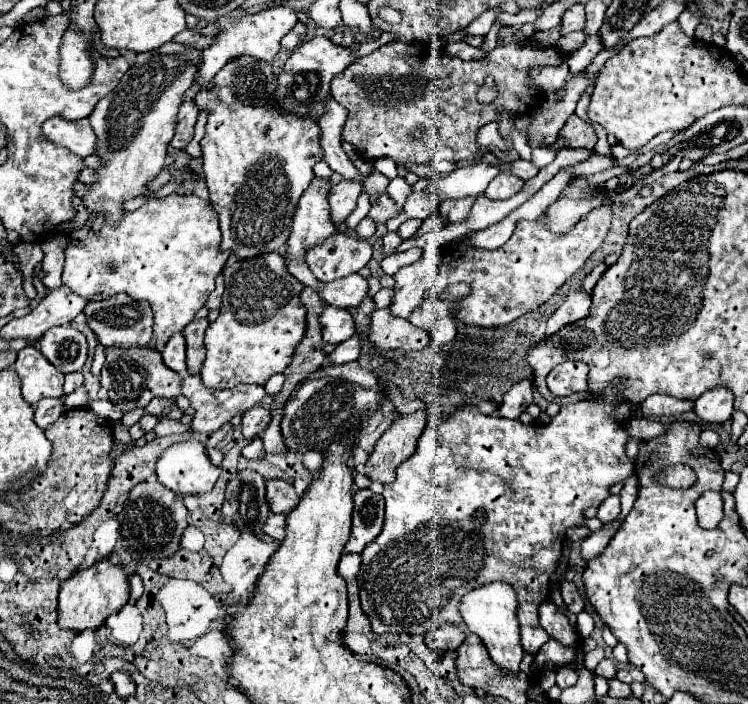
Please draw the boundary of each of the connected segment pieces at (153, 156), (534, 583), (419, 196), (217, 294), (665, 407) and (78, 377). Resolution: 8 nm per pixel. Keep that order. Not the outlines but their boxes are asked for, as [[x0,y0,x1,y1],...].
[[84,40,200,222],[358,390,634,672],[386,192,442,230],[206,276,224,310],[640,396,694,416],[64,372,84,394]]

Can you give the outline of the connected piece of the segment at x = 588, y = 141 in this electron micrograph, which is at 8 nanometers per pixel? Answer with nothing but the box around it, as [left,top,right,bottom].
[560,114,596,148]

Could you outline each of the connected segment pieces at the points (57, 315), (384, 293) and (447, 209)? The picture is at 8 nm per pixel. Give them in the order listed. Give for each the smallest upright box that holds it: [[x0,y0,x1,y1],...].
[[6,286,100,340],[374,288,394,308],[440,196,476,222]]

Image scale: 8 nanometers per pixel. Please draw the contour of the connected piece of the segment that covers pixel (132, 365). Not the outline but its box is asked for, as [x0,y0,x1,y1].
[100,346,182,410]

